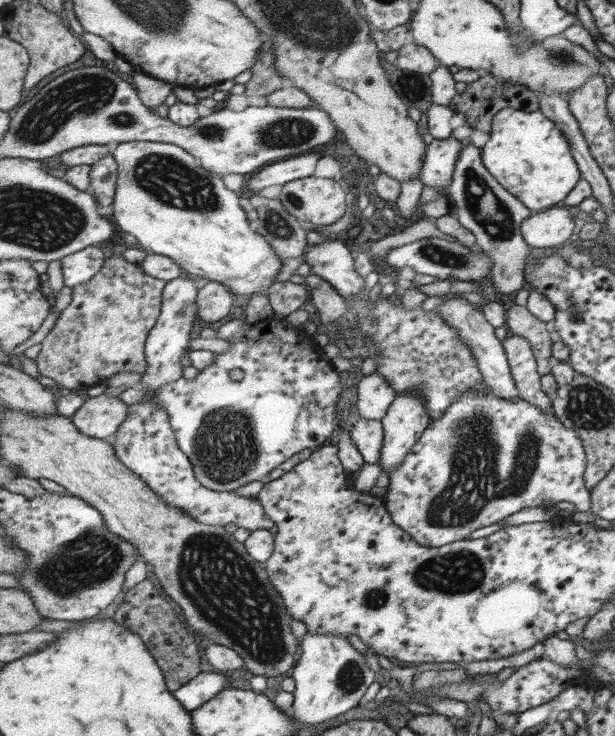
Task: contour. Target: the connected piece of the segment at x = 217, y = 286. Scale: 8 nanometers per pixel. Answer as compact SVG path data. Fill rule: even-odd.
M209 281L198 290L198 316L207 322L223 322L228 314L232 314L233 302L231 289L221 282Z

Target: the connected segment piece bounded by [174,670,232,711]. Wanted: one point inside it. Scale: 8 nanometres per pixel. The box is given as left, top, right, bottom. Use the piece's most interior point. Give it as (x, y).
(200, 690)

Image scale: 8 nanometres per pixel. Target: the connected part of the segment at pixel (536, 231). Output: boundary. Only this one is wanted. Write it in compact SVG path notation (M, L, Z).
M556 206L533 212L523 223L522 233L531 247L547 249L567 243L575 228L573 214L567 208Z

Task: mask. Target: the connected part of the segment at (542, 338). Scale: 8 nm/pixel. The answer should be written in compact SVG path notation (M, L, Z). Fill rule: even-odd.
M508 306L508 317L505 324L509 334L525 337L536 353L538 371L544 377L552 372L553 342L552 333L547 330L546 322L537 318L527 306Z

